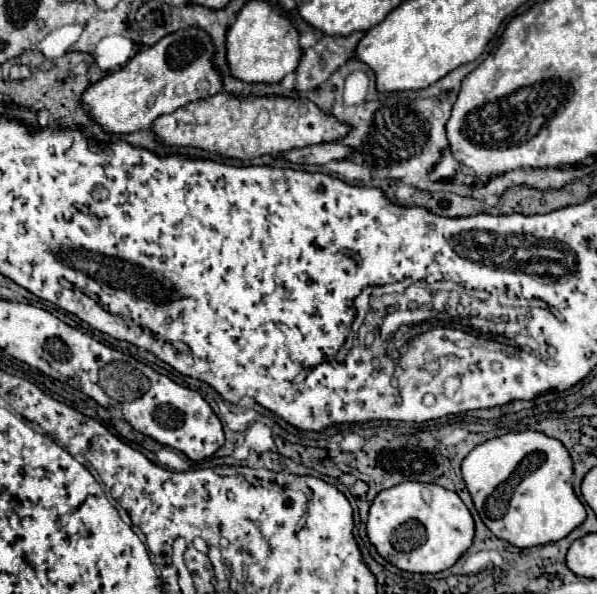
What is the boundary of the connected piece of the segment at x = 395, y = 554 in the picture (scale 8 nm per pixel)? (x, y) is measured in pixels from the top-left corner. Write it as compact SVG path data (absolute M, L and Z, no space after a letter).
M405 481L381 491L369 509L367 537L379 555L401 571L439 573L449 569L473 541L473 517L457 493L439 485Z

